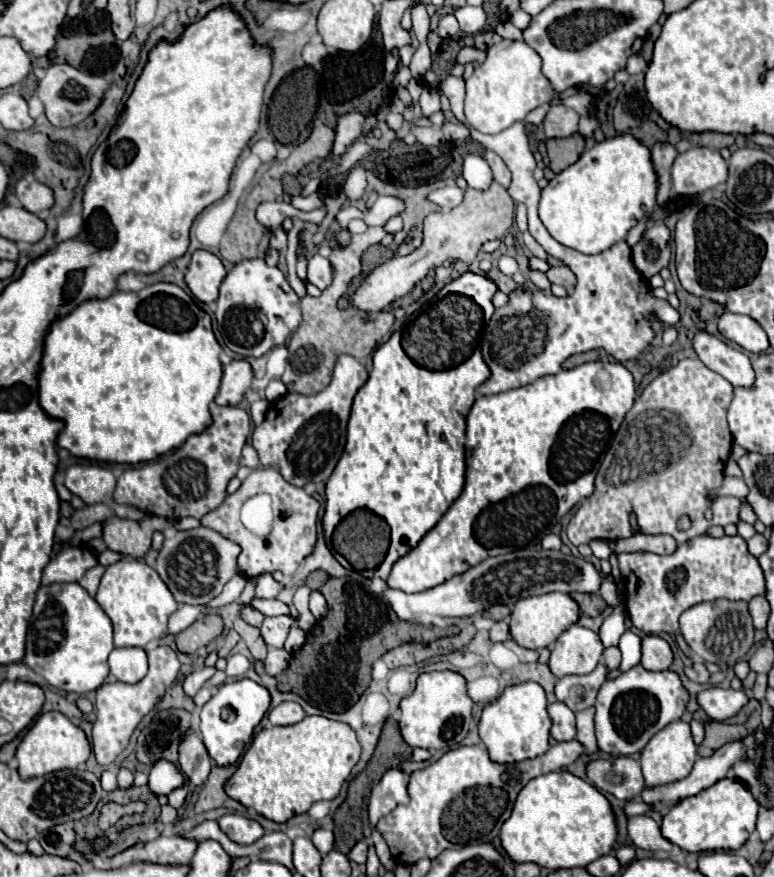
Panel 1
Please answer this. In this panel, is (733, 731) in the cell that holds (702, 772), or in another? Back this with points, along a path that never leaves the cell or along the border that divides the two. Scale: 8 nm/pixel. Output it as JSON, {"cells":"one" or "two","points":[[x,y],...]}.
{"cells":"two","points":[[699,757],[712,756],[712,754],[716,753],[716,750],[720,749],[720,746],[723,746],[728,742],[742,741]]}

